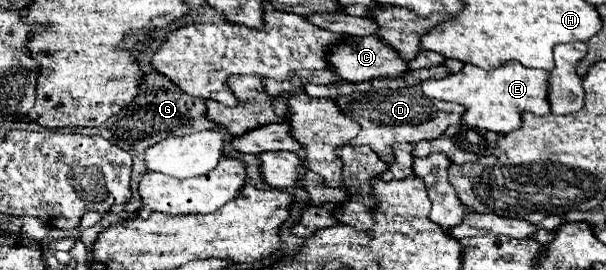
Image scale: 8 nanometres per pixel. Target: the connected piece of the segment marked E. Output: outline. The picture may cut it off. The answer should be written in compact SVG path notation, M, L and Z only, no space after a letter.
M510 61L510 63L504 63L502 67L498 67L494 71L484 71L484 69L478 69L478 67L472 67L472 65L464 65L458 73L450 73L444 79L422 81L420 89L426 97L440 99L440 101L452 101L452 103L462 105L466 109L462 119L468 127L486 129L486 131L494 131L494 133L504 135L504 133L510 133L510 131L520 127L520 111L528 111L528 113L534 113L534 115L550 113L550 105L548 105L548 99L546 99L546 81L548 81L548 71L528 69L528 67L522 67L520 63Z

